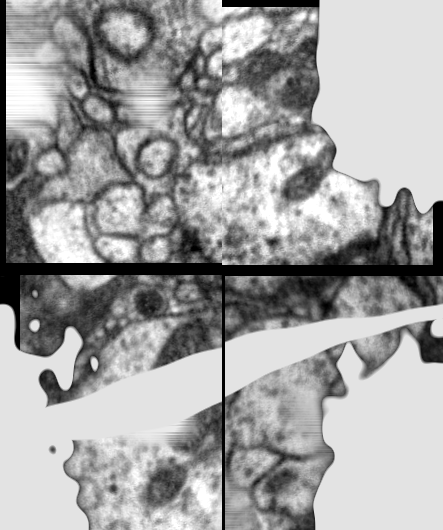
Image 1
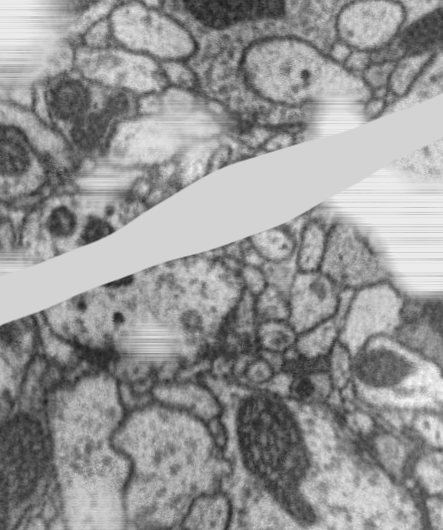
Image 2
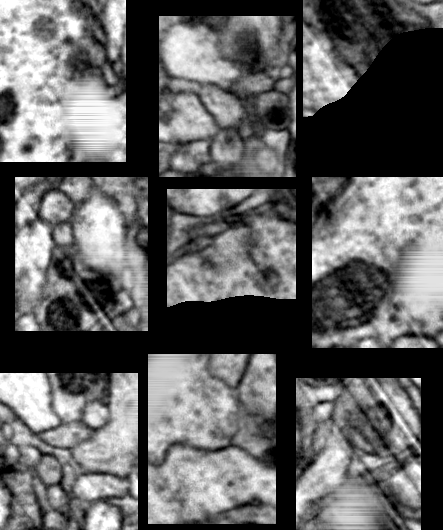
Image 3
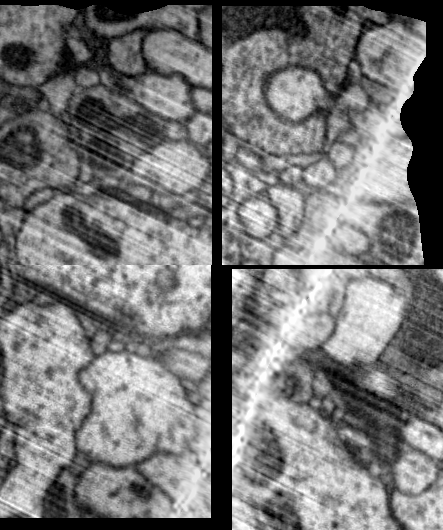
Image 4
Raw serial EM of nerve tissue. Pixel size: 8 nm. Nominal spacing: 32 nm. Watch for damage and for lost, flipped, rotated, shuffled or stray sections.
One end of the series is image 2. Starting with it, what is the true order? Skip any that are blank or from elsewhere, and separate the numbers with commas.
2, 3, 4, 1

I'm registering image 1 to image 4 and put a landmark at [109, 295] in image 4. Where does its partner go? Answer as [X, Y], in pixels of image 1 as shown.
[292, 252]

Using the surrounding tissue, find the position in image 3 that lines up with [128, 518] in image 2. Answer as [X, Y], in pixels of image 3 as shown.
[226, 445]

